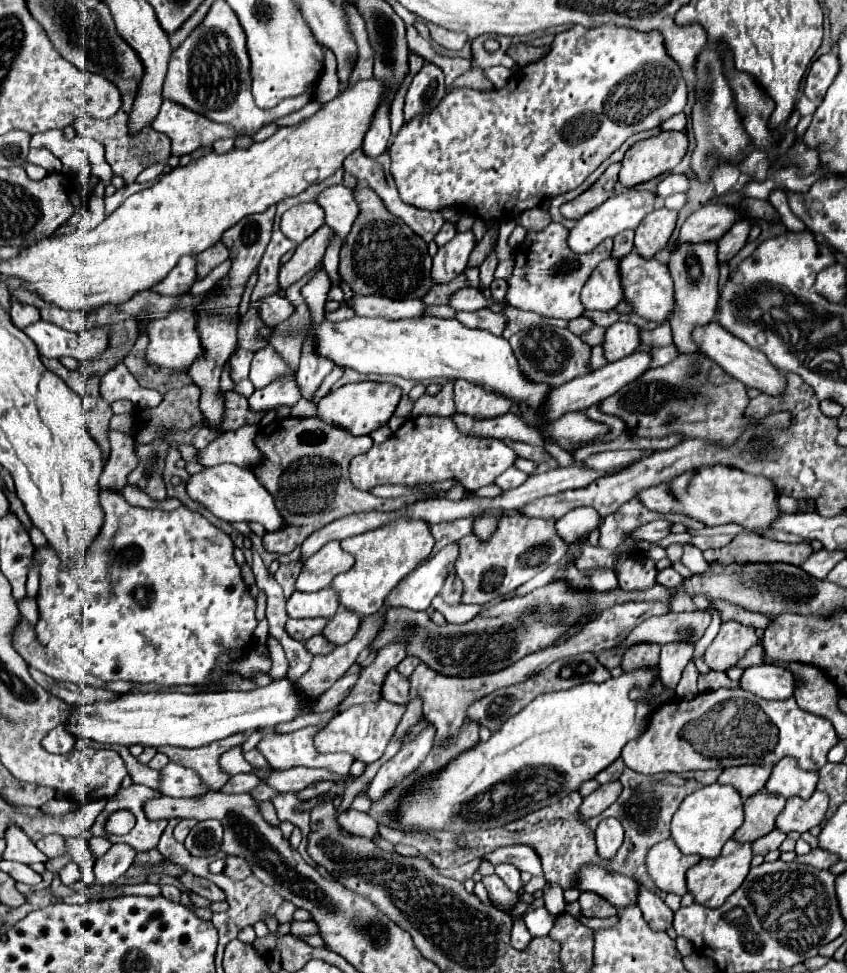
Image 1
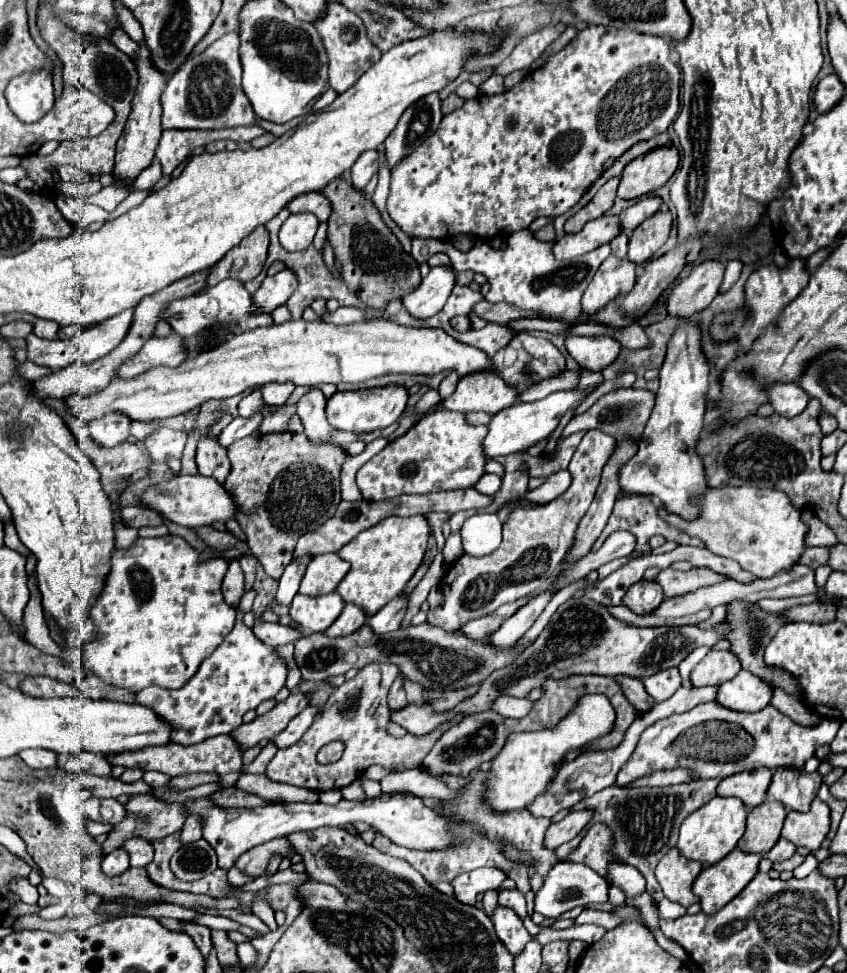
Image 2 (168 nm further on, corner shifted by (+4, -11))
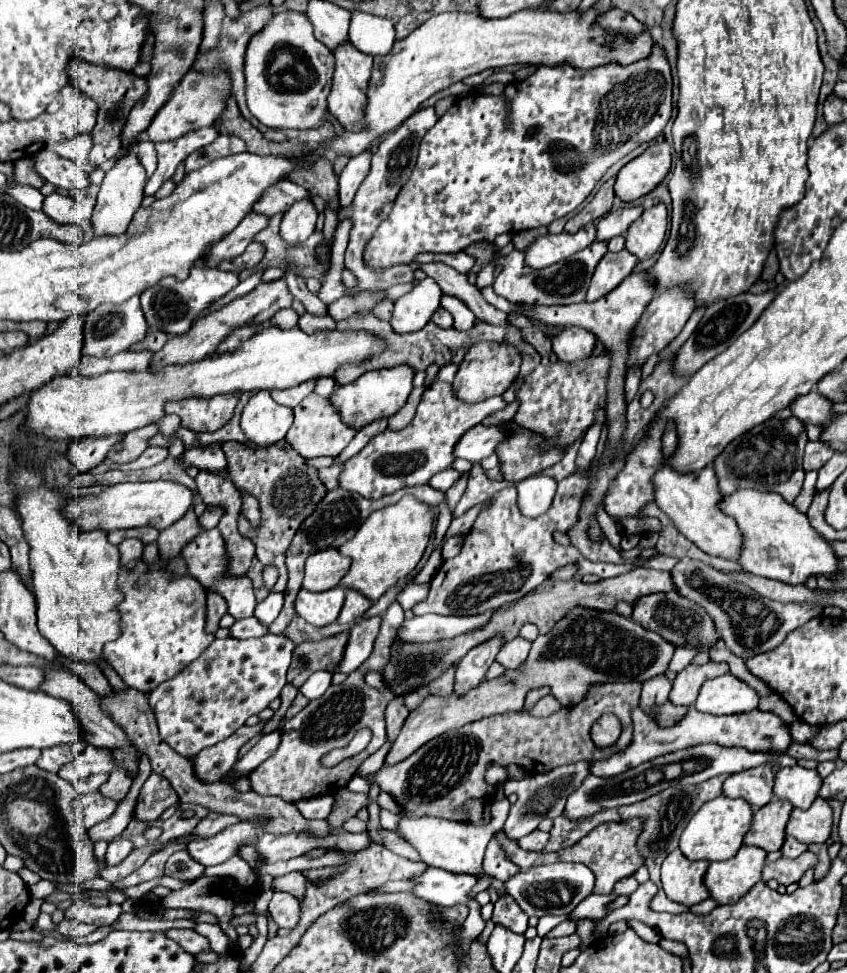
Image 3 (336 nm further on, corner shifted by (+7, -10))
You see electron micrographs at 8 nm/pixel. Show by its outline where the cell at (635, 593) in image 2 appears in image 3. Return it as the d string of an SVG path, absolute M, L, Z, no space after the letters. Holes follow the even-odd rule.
M671 590L667 594L649 594L647 598L639 598L639 602L635 602L633 608L635 608L633 610L635 622L639 622L645 630L659 634L663 640L667 640L675 648L687 646L687 648L695 648L695 650L699 650L699 648L711 650L721 638L715 628L713 618L701 606L697 606L695 602L691 602L689 598L681 596L675 590Z

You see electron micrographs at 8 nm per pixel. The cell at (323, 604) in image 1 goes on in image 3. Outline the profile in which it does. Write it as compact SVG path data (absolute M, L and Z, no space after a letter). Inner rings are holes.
M341 586L319 594L301 590L295 602L295 610L305 622L313 626L327 626L337 620L343 600L345 600L345 590Z

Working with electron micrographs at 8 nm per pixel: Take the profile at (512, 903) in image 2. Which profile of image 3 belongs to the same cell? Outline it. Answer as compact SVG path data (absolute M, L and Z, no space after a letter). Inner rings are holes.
M503 896L495 902L495 910L493 910L491 920L499 926L505 926L507 930L511 930L515 934L525 934L529 916L525 916L523 910L519 910L519 904L513 902L513 898Z

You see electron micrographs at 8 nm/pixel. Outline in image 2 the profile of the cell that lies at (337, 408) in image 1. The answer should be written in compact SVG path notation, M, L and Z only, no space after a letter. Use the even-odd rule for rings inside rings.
M380 387L380 389L344 391L344 393L338 391L326 401L326 417L334 429L362 435L362 433L372 433L376 429L386 429L388 425L398 421L398 417L406 409L406 401L408 401L408 391L404 387Z

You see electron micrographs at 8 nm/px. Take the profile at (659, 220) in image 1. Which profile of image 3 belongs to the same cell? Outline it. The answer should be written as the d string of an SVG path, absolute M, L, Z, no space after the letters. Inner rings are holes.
M663 202L651 206L649 210L645 210L629 228L625 234L625 248L635 254L639 260L647 260L651 258L667 232L667 222L669 222L669 214L667 214L667 206Z

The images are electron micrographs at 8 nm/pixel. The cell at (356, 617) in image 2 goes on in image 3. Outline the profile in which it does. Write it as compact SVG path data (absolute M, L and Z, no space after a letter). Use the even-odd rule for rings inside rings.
M347 590L347 596L345 596L345 604L343 604L343 610L337 618L339 624L351 624L355 622L357 618L361 618L371 606L371 600L367 596L363 596L361 592L355 592L355 590Z

